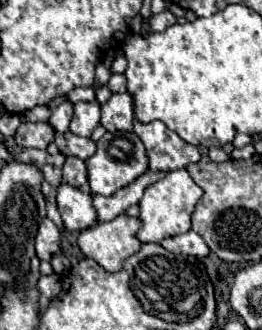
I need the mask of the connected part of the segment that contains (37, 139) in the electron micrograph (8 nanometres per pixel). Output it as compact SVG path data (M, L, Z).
M22 123L16 129L16 143L20 147L36 147L36 149L46 149L50 141L54 141L56 131L48 123Z

